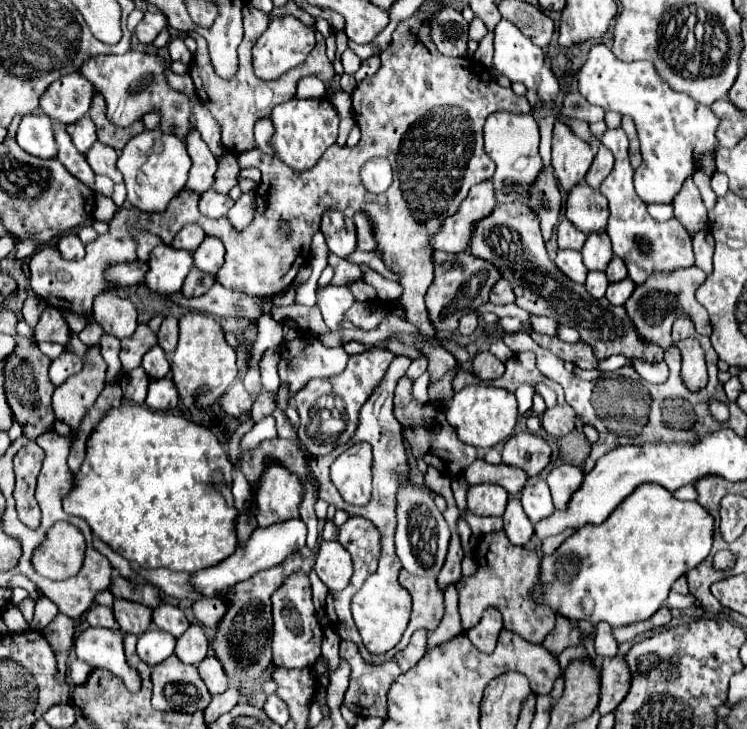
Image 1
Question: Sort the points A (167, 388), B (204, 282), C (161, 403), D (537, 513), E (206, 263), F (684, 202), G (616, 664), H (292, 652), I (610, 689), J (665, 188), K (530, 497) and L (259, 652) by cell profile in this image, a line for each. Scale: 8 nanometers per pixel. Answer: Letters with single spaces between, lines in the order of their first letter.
A C
B
D K
E
F
G I
H
J
L

